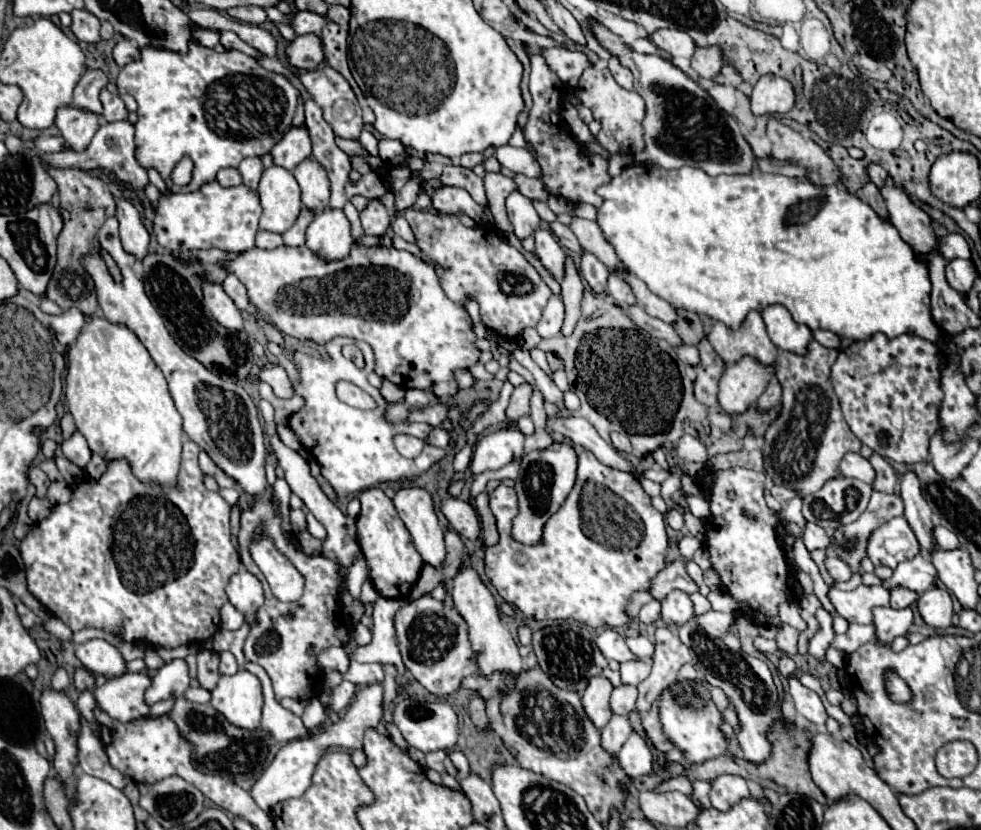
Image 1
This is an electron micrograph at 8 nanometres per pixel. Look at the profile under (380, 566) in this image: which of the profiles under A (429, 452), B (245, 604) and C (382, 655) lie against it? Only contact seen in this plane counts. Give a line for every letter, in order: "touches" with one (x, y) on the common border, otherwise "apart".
A: touches (367, 488)
B: apart
C: touches (393, 598)

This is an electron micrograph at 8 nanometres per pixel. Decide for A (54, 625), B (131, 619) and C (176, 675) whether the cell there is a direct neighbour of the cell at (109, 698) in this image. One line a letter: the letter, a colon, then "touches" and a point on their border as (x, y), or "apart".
A: apart
B: apart
C: touches (144, 693)

